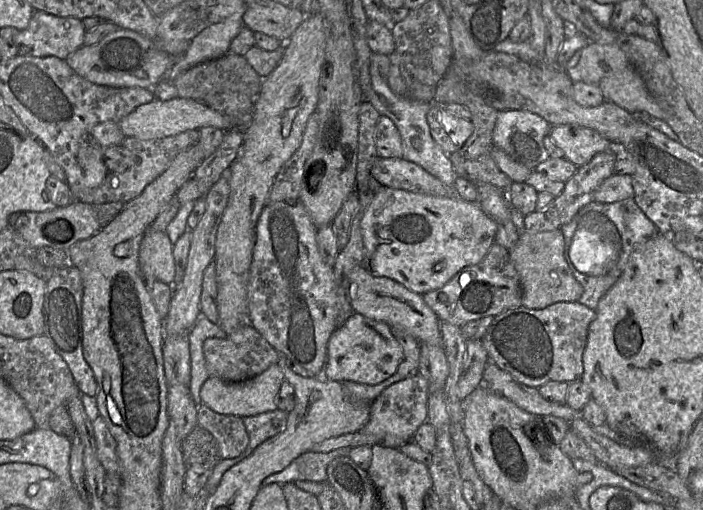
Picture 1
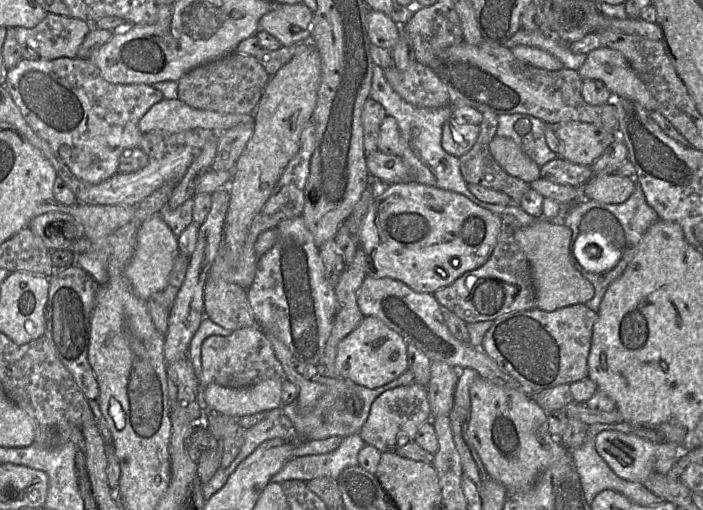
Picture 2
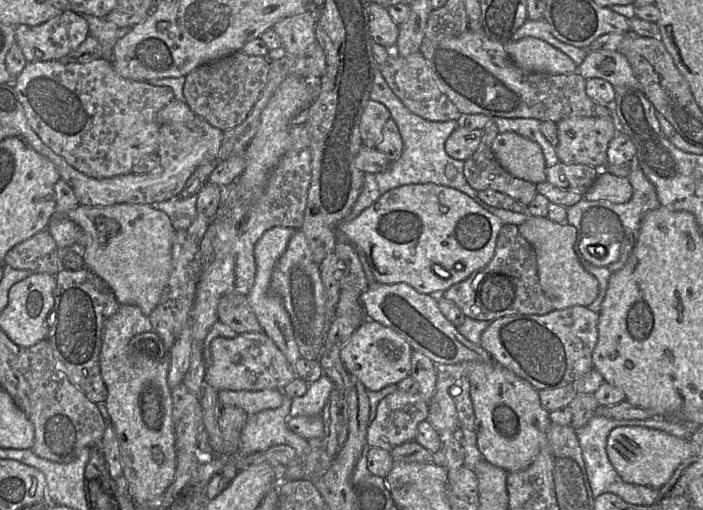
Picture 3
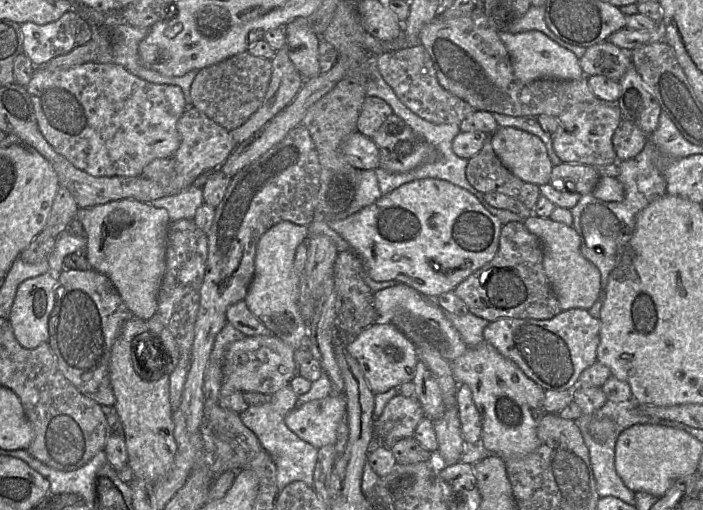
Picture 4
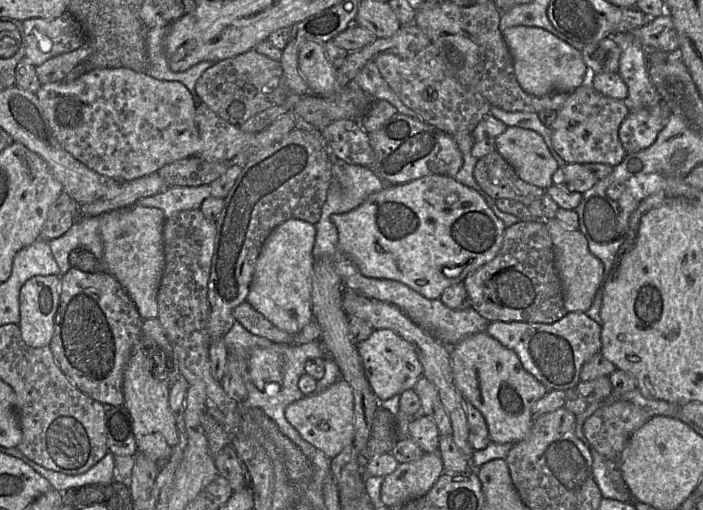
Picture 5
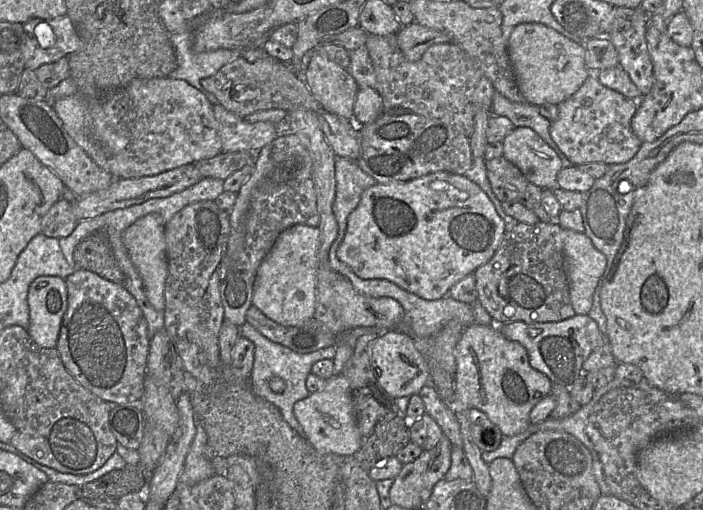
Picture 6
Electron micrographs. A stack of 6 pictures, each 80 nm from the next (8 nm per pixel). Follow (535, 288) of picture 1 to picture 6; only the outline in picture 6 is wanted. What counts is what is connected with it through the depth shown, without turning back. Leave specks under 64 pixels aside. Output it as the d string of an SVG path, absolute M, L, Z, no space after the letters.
M564 228L563 232L563 254L570 301L576 314L588 315L607 259L594 247L585 233Z

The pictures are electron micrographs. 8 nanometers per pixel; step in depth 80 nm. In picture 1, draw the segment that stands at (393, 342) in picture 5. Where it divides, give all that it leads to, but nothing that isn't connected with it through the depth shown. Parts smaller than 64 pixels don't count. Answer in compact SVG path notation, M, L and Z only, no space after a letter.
M353 313L332 333L321 377L337 382L353 381L376 385L395 374L403 359L402 347L388 324Z

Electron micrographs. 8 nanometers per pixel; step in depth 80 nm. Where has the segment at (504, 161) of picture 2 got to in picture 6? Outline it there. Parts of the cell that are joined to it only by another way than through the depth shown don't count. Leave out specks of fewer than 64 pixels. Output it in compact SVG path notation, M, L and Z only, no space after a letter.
M515 127L502 141L503 155L525 178L541 189L559 188L557 174L563 168L555 151L531 128Z

